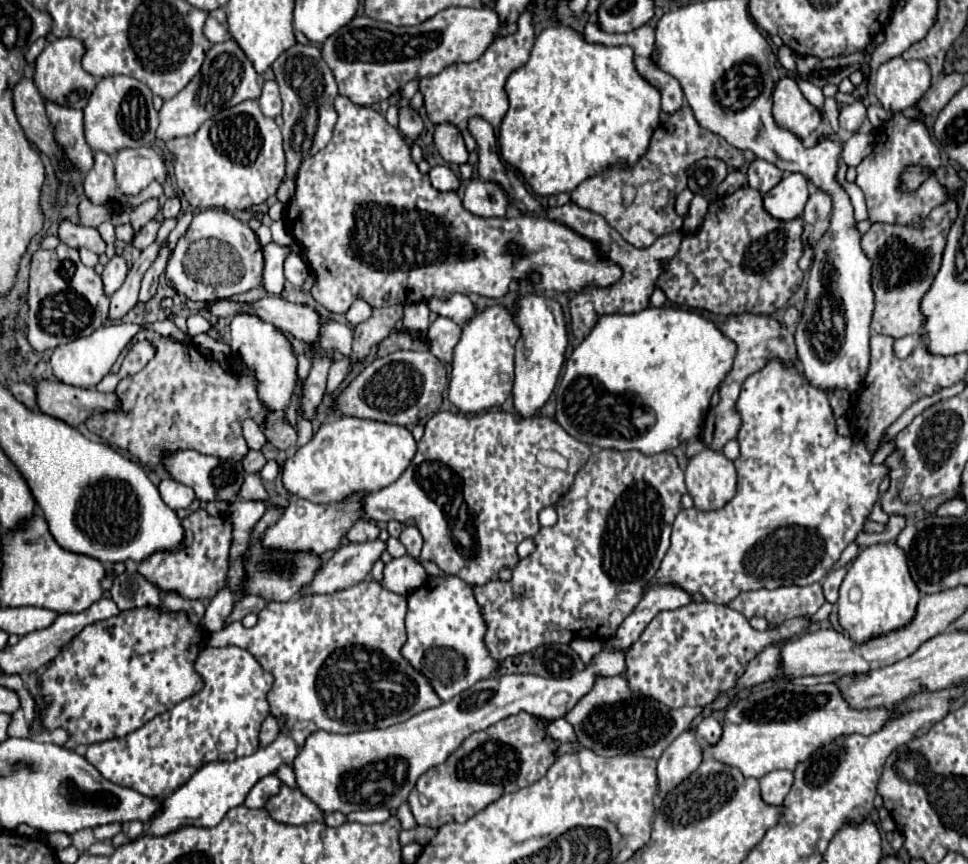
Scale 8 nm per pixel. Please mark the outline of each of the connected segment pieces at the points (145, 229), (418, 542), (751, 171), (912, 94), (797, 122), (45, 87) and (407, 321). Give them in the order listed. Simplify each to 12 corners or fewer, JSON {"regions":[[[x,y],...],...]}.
{"regions":[[[160,222],[142,226],[134,236],[132,246],[144,250],[156,240]],[[406,526],[400,542],[408,554],[418,558],[422,534],[416,526]],[[756,158],[748,166],[748,186],[766,194],[784,172]],[[902,56],[882,64],[874,94],[886,112],[916,106],[928,64]],[[794,78],[776,84],[772,116],[800,140],[822,124]],[[58,38],[40,52],[34,84],[44,100],[76,110],[96,78],[84,44]],[[424,302],[404,304],[404,330],[426,336],[430,310]]]}

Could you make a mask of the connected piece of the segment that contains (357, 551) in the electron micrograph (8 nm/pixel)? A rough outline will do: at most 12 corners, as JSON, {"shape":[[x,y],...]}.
{"shape":[[380,538],[340,546],[306,594],[362,582],[386,550]]}

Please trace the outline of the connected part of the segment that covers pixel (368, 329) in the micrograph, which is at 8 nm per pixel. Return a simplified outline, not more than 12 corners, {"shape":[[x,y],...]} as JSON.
{"shape":[[402,306],[372,308],[356,324],[354,360],[362,362],[394,330]]}

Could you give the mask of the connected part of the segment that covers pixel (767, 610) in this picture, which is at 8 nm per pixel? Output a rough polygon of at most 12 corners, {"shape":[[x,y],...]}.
{"shape":[[820,584],[754,590],[730,608],[780,626],[824,604]]}

